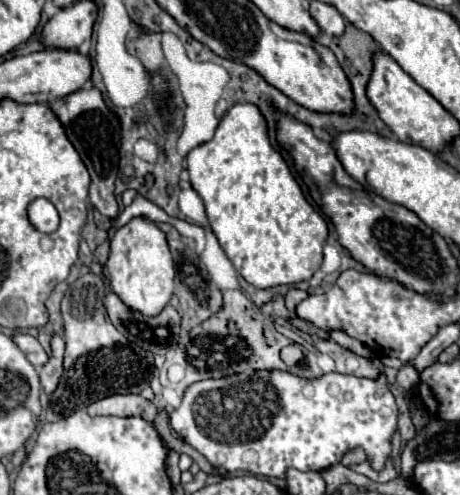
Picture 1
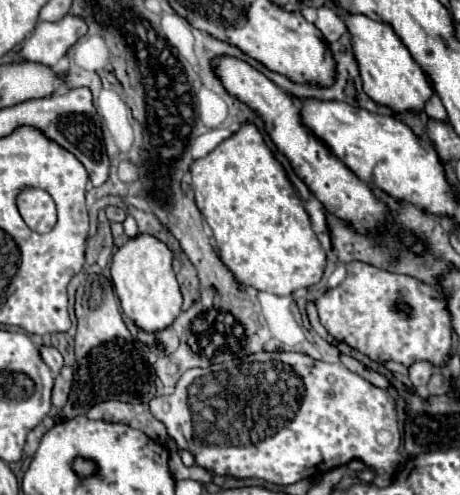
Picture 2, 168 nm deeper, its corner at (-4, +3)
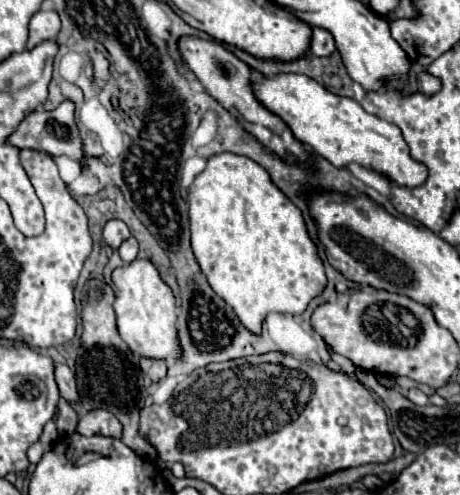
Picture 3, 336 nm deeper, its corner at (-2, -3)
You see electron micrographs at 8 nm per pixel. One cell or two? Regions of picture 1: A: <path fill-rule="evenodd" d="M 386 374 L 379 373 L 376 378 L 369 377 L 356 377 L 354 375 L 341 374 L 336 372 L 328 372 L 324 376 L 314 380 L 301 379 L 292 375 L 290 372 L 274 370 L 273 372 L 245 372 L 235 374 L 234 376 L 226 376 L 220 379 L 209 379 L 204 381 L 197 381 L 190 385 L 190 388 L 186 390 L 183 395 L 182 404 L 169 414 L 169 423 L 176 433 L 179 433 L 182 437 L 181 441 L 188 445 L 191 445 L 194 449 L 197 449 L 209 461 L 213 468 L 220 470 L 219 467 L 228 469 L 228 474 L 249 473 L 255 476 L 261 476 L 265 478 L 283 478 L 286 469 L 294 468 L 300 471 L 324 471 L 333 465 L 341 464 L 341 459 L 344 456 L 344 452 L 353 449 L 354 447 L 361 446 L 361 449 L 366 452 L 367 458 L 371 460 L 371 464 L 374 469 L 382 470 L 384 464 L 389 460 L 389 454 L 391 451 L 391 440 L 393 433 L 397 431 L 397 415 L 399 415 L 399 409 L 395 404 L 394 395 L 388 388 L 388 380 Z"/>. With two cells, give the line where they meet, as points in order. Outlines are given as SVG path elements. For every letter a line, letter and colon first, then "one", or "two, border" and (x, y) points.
A: one

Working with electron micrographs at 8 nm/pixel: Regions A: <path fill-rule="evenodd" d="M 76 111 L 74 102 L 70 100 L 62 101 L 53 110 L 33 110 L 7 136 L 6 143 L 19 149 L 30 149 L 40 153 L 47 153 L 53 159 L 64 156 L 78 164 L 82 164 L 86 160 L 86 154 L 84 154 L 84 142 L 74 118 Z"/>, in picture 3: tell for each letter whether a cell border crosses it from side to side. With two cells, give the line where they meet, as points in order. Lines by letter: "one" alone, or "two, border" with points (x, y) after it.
A: one

